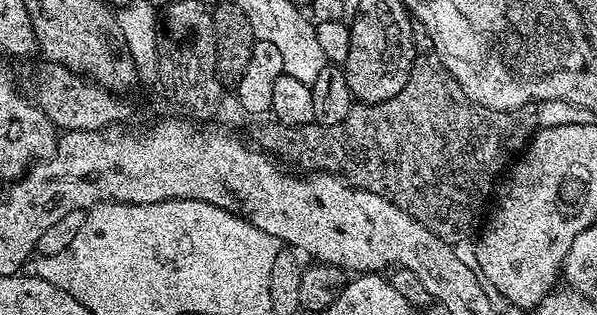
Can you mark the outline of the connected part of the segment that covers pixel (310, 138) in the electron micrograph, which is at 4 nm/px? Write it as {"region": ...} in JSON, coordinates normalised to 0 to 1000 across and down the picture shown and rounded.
{"region":[[[727,216],[720,232],[688,225],[668,302],[626,333],[593,330],[581,378],[568,390],[437,397],[425,416],[422,444],[429,470],[444,476],[479,527],[506,524],[511,533],[506,540],[511,543],[559,552],[598,600],[613,600],[662,644],[662,657],[682,670],[682,683],[688,683],[697,702],[709,708],[709,721],[735,746],[735,759],[754,771],[779,765],[786,749],[791,756],[807,711],[806,689],[814,660],[806,654],[806,638],[821,648],[829,578],[834,571],[831,562],[848,540],[839,511],[851,527],[861,508],[863,489],[881,470],[889,422],[866,387],[864,356],[829,356],[786,317],[781,295],[765,295],[769,263],[759,270],[764,254],[759,248],[752,257],[755,241],[747,219],[735,232],[729,229]]]}

